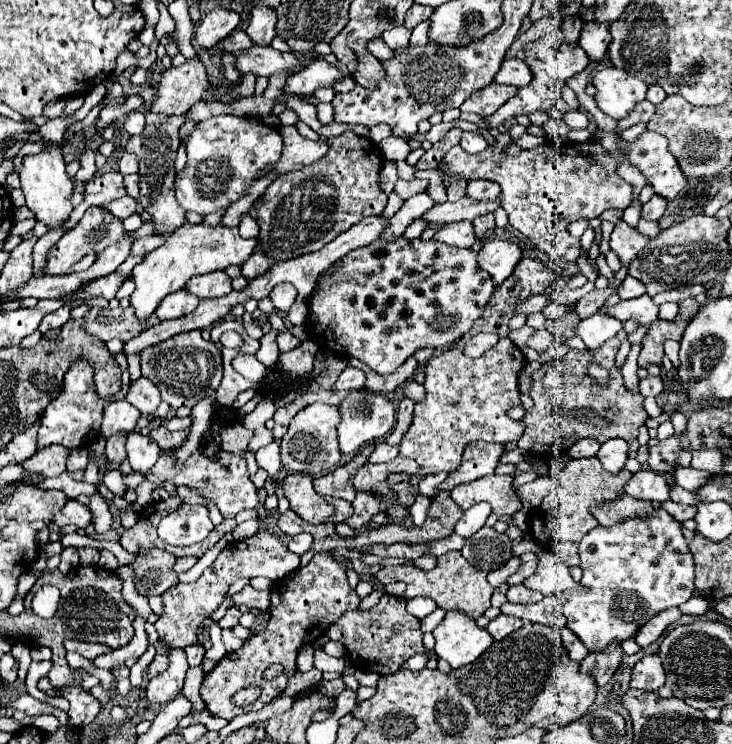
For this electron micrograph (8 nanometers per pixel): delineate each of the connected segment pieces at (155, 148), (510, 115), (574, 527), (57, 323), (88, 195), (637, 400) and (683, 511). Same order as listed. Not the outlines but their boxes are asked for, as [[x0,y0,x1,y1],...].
[[125,112,185,236],[483,44,589,130],[529,458,633,566],[39,306,69,334],[69,172,127,230],[517,338,649,458],[661,502,697,522]]

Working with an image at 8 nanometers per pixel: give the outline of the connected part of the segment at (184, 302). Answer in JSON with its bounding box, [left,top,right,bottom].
[155,290,199,320]

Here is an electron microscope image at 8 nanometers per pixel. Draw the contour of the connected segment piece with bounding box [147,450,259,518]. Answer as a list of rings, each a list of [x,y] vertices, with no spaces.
[[[161,450],[161,456],[159,456],[157,464],[153,466],[153,470],[147,474],[147,478],[149,480],[161,480],[161,482],[175,482],[175,486],[185,484],[189,488],[199,490],[205,498],[211,498],[215,502],[215,506],[221,510],[223,518],[235,518],[237,512],[245,510],[245,508],[255,508],[259,502],[257,488],[249,480],[245,458],[229,454],[229,452],[221,452],[219,460],[209,460],[199,450],[185,464],[173,466],[173,454]]]

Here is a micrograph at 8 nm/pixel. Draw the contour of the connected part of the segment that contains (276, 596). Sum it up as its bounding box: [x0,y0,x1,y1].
[201,560,359,720]

